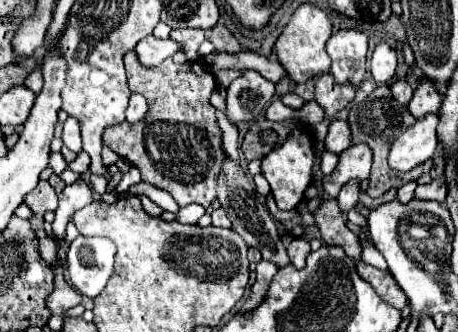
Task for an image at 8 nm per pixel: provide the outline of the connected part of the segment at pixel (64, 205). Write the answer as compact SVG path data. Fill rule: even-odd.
M78 179L76 183L66 185L64 191L58 195L58 199L60 199L60 203L58 203L56 219L54 219L52 227L54 227L56 235L62 239L66 235L66 223L68 223L70 215L76 209L82 209L84 205L92 203L94 201L94 195L92 195L92 189L82 179Z

